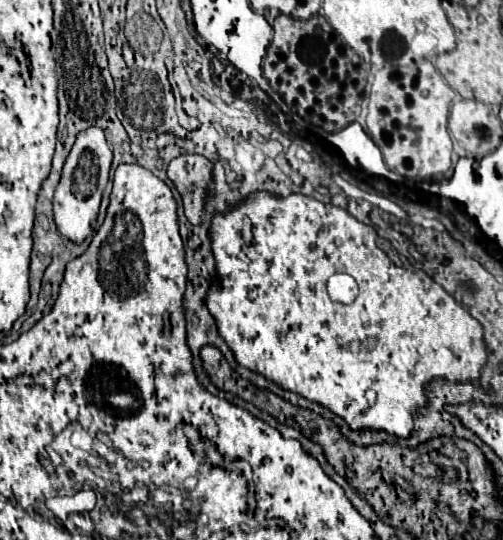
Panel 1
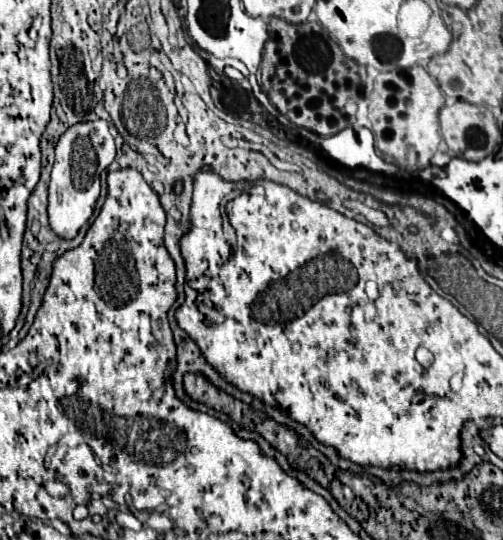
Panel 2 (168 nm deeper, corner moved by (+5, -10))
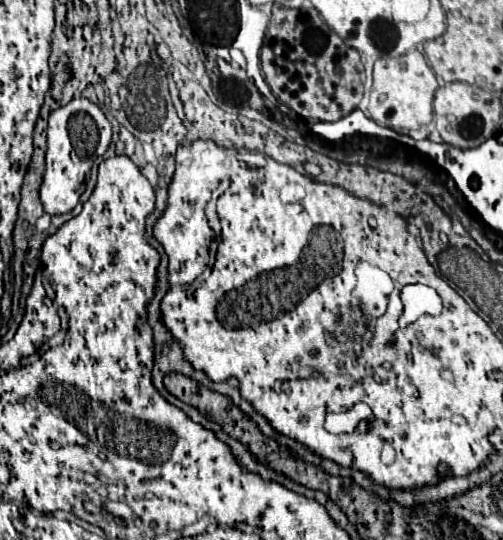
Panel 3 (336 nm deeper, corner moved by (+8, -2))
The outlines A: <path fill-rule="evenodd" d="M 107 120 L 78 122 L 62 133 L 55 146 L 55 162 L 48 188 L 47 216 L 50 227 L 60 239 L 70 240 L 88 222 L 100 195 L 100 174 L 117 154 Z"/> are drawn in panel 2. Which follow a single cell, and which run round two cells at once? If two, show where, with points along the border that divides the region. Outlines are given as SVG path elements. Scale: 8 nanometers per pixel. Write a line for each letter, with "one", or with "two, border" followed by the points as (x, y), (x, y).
A: one

